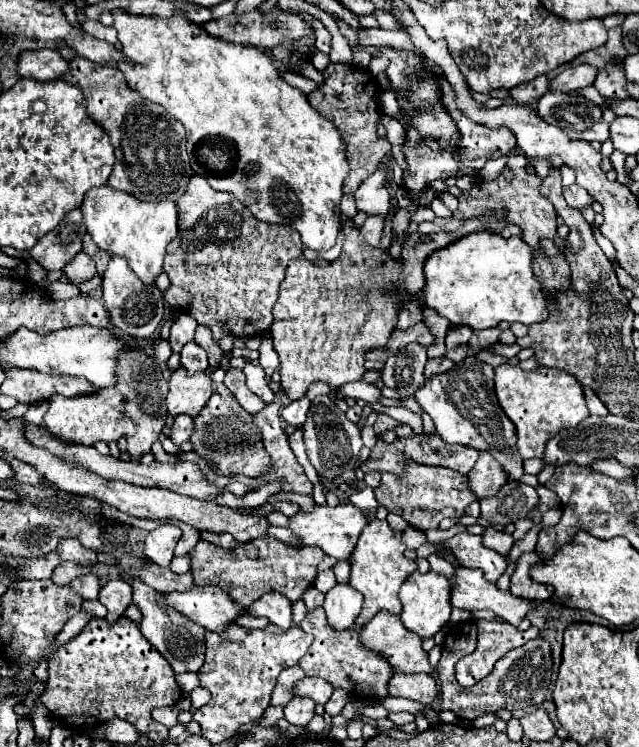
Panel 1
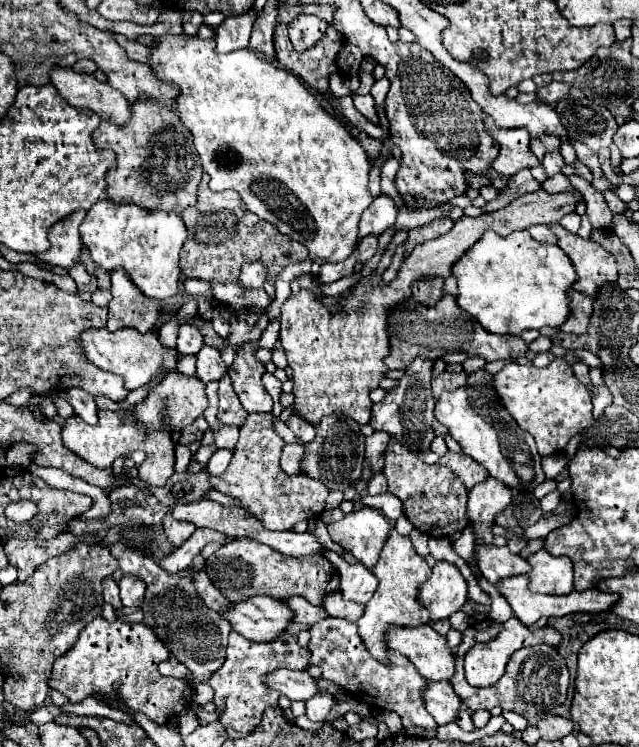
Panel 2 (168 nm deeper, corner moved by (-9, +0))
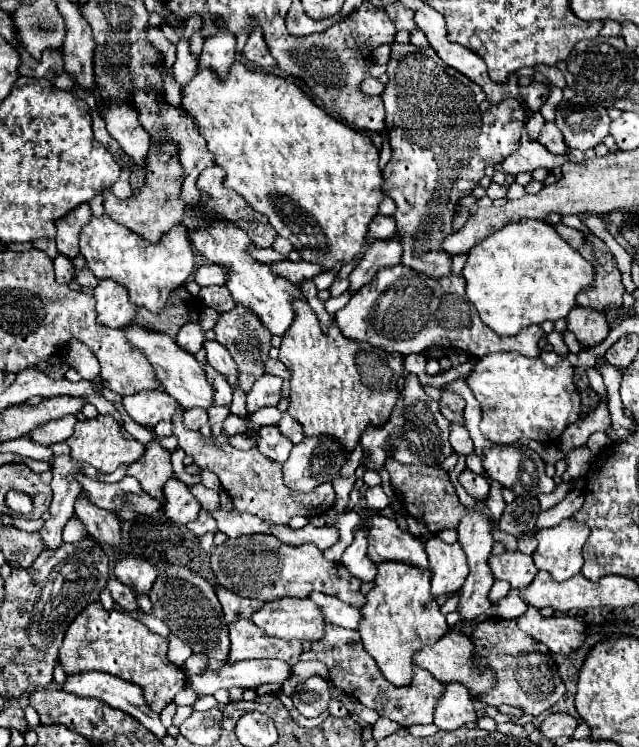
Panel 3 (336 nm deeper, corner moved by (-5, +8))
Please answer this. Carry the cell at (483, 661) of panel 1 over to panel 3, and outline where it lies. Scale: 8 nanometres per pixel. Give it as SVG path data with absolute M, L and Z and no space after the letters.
M528 608L528 612L518 618L518 628L526 630L532 638L546 644L552 654L572 654L586 640L586 620L572 616L550 616L544 618L538 608Z

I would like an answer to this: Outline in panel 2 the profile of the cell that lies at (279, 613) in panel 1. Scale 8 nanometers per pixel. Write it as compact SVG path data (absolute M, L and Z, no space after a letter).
M294 596L294 598L286 598L284 600L290 610L294 610L294 622L304 624L304 626L314 626L316 622L320 622L322 618L326 618L326 612L318 606L312 606L306 598L302 596Z

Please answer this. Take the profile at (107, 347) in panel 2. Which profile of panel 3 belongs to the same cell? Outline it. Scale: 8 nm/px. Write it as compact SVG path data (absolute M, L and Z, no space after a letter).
M126 326L124 334L134 346L138 346L148 356L150 364L156 370L158 380L166 386L166 392L178 400L180 406L184 406L184 408L200 406L200 408L208 410L214 404L214 394L212 394L214 390L212 390L210 382L206 380L202 364L192 354L186 354L186 350L180 350L180 346L174 342L174 338L170 338L166 334L142 330L140 326Z

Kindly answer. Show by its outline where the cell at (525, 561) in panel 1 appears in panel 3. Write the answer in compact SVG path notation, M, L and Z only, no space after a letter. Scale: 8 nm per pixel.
M566 518L552 528L538 530L538 548L532 554L536 568L550 572L558 582L578 574L584 564L582 546L588 534L590 528L574 518Z

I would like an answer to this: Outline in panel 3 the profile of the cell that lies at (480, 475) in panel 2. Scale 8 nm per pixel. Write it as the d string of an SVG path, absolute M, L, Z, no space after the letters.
M464 470L460 474L460 484L466 490L466 494L470 494L472 498L476 498L476 500L486 500L488 498L490 484L480 474L474 474L472 470Z

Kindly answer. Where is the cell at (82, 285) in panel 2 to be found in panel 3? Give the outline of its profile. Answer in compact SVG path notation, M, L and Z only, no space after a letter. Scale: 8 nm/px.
M58 254L52 262L54 262L54 270L56 270L56 280L60 284L68 284L74 278L74 266L72 266L70 258Z

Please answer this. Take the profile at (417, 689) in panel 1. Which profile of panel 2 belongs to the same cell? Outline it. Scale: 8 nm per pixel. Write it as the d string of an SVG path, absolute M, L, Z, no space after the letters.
M428 682L422 698L426 700L426 710L438 724L452 722L460 710L460 698L454 694L450 682Z

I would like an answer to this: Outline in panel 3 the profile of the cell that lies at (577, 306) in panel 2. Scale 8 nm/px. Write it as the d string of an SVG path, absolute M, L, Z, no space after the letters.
M576 306L568 314L568 330L576 334L582 346L598 346L606 340L610 326L606 322L606 314L600 314L596 310L586 310Z

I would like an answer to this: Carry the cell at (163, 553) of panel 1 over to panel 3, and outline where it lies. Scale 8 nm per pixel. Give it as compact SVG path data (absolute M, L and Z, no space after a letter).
M170 478L164 484L164 496L166 496L164 512L176 524L188 524L198 516L200 502L190 494L188 486L178 478Z

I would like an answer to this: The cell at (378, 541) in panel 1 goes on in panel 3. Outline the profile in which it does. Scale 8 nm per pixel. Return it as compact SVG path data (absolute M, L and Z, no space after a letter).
M382 562L378 564L376 588L368 592L366 600L368 602L362 608L364 618L360 622L362 644L390 684L406 686L412 682L414 654L424 646L438 642L448 630L444 614L430 594L430 574L402 562Z

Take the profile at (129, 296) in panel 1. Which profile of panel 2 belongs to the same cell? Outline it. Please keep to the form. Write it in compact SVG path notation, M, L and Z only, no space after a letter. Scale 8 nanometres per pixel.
M114 270L112 274L112 300L108 304L108 330L136 328L146 334L158 328L158 314L162 314L164 302L146 298L134 282L126 278L126 270Z

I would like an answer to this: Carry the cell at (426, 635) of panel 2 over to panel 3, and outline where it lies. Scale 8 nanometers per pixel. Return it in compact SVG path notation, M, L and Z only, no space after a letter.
M448 630L446 636L442 640L438 640L434 646L426 646L424 650L420 650L416 656L414 656L414 662L428 670L434 678L438 678L440 682L460 682L464 684L474 700L482 698L482 694L490 692L490 688L494 688L494 672L490 668L480 668L480 666L474 666L474 644L472 640L460 632L460 630Z

